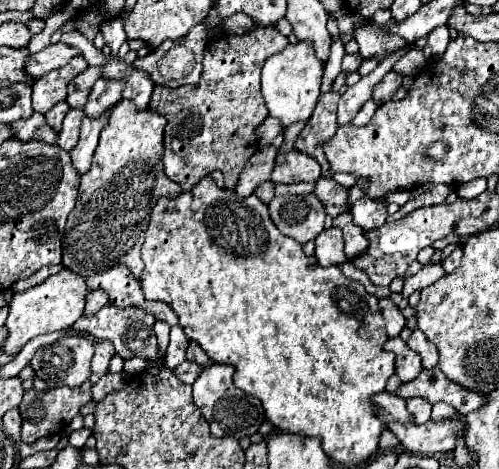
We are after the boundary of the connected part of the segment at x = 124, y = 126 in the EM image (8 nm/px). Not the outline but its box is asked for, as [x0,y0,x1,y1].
[62,100,182,278]

